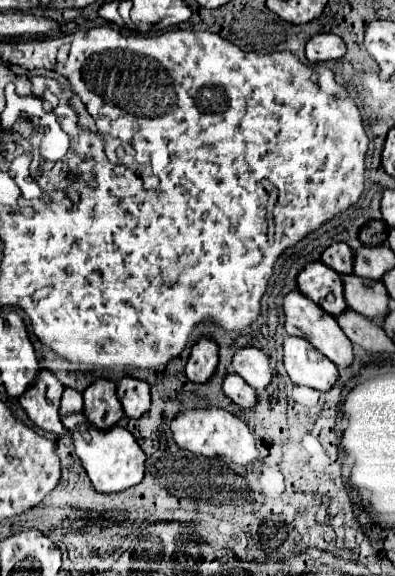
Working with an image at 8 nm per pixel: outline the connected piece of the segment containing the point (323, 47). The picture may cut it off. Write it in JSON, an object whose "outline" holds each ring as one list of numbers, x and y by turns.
{"outline":[[316,34,306,44,306,58,310,62,338,60,346,54,346,44,336,34]]}

